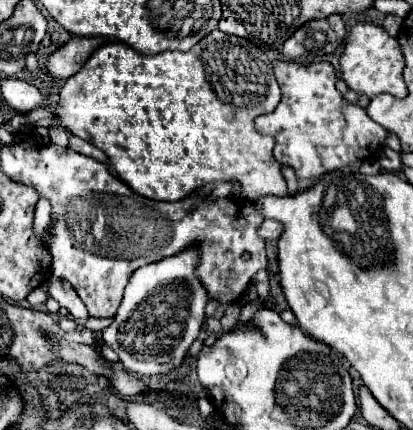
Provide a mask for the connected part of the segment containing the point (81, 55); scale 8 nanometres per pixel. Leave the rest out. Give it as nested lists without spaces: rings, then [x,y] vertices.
[[[72,36],[66,44],[58,46],[52,56],[48,56],[46,60],[46,68],[48,74],[56,80],[56,82],[64,82],[68,76],[76,74],[82,64],[88,60],[88,56],[100,46],[108,42],[108,38],[100,38],[100,36]]]

